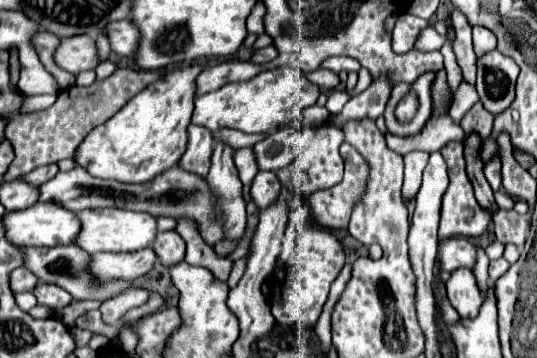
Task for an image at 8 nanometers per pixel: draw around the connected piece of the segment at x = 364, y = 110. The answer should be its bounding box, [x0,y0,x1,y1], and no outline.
[327,76,391,128]

